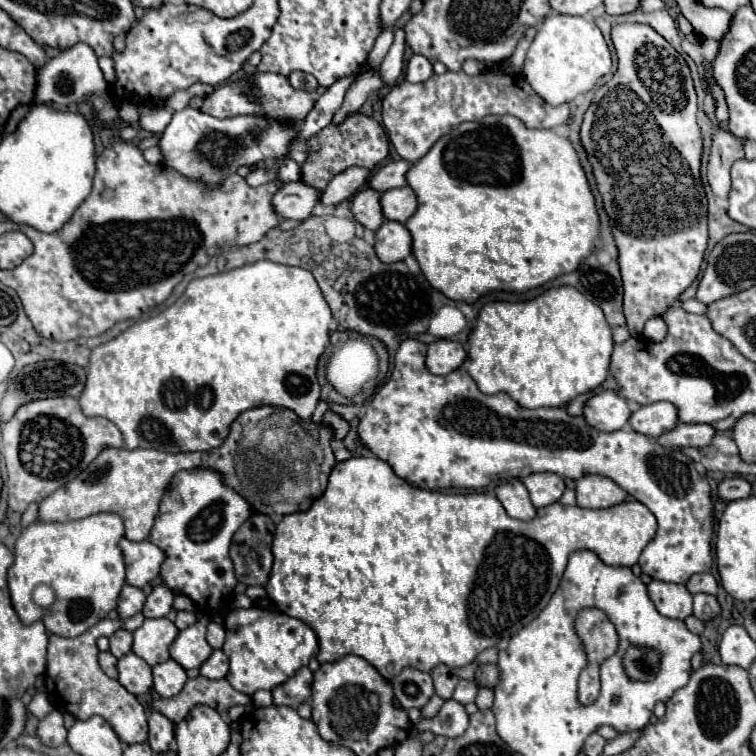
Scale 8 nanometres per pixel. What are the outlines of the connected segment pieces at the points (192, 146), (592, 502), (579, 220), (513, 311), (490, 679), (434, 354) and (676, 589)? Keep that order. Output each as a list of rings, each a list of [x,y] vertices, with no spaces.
[[[188,106],[180,112],[174,112],[174,118],[162,132],[158,146],[164,154],[164,164],[170,168],[176,168],[188,178],[202,178],[208,180],[208,184],[220,184],[224,176],[230,176],[242,164],[250,166],[262,160],[270,162],[274,158],[282,158],[294,138],[296,130],[290,124],[280,124],[262,116],[236,116],[228,120],[216,120],[214,116]]]
[[[584,476],[576,480],[576,498],[580,508],[610,508],[622,504],[628,494],[610,478]]]
[[[510,114],[504,116],[484,116],[478,124],[476,122],[464,122],[460,126],[456,126],[450,134],[442,136],[432,148],[430,152],[416,162],[416,166],[412,166],[406,174],[408,186],[416,192],[418,196],[418,210],[414,212],[414,216],[410,216],[410,220],[406,222],[406,228],[410,230],[414,244],[412,244],[412,252],[416,256],[416,260],[420,262],[420,268],[426,276],[426,280],[440,290],[444,296],[448,296],[450,300],[456,302],[476,302],[482,294],[486,292],[526,292],[526,290],[534,290],[562,274],[574,272],[580,262],[584,258],[588,258],[594,250],[594,244],[598,240],[598,232],[600,232],[600,216],[596,210],[596,198],[590,190],[586,172],[580,164],[580,156],[574,150],[574,146],[570,144],[568,138],[558,136],[552,130],[532,130],[526,128],[526,124]]]
[[[560,286],[544,292],[528,302],[490,302],[478,314],[478,326],[472,330],[466,372],[476,380],[484,394],[506,392],[524,408],[562,406],[574,400],[578,394],[598,388],[610,366],[614,350],[612,330],[604,318],[604,312],[590,302],[582,292],[572,286]]]
[[[482,664],[476,670],[476,682],[486,688],[494,688],[500,680],[500,670],[496,664]]]
[[[436,340],[428,346],[426,366],[432,374],[448,374],[462,366],[466,360],[466,350],[452,340]]]
[[[652,580],[648,584],[648,594],[662,616],[684,620],[692,614],[692,594],[684,584]]]

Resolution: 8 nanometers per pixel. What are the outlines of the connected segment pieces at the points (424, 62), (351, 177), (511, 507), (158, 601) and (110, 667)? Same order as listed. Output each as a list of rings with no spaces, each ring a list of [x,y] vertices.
[[[412,56],[408,66],[406,66],[406,80],[408,82],[424,82],[434,74],[432,64],[428,62],[428,58],[424,56]]]
[[[352,166],[340,174],[336,174],[328,188],[322,192],[322,204],[340,204],[348,198],[352,198],[360,188],[366,186],[368,178],[372,176],[372,170]]]
[[[510,480],[506,484],[496,486],[496,498],[502,502],[506,508],[508,516],[516,520],[532,520],[536,516],[536,508],[530,502],[528,490],[520,480]]]
[[[164,584],[156,586],[154,592],[146,598],[142,614],[146,618],[162,618],[172,610],[172,600],[174,600],[174,594],[168,586],[164,586]]]
[[[100,652],[100,666],[102,670],[110,676],[110,678],[118,678],[118,670],[116,670],[116,658],[110,652]]]

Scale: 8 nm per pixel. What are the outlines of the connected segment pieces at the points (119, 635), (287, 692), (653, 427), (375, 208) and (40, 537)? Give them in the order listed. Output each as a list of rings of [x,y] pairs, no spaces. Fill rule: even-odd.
[[[116,630],[110,636],[110,652],[120,658],[132,650],[132,634],[128,630]]]
[[[308,666],[300,668],[292,680],[286,680],[280,684],[280,688],[272,690],[274,704],[284,704],[290,708],[298,708],[300,702],[306,702],[310,698],[310,688],[312,688],[312,672]]]
[[[670,402],[640,406],[630,418],[630,426],[636,432],[652,438],[658,438],[664,432],[670,432],[676,424],[678,424],[678,408]]]
[[[364,188],[352,198],[352,214],[368,230],[378,230],[382,226],[382,222],[384,222],[380,196],[382,194],[378,190]]]
[[[102,512],[72,522],[42,522],[26,526],[14,546],[14,564],[8,568],[8,588],[12,606],[24,624],[42,620],[46,630],[58,636],[80,636],[110,610],[116,608],[120,590],[126,582],[124,558],[118,546],[124,536],[124,522],[118,514]],[[38,584],[54,588],[56,600],[48,608],[40,608],[32,600]]]

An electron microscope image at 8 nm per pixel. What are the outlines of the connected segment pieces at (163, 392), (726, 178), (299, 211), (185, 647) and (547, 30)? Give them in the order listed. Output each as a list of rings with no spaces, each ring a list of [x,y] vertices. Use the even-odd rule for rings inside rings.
[[[268,260],[254,262],[240,266],[230,272],[220,272],[214,276],[206,278],[194,278],[184,294],[166,310],[162,312],[147,312],[139,320],[128,320],[128,326],[116,334],[114,338],[108,338],[106,342],[94,346],[92,344],[92,354],[90,354],[90,366],[88,366],[88,380],[86,388],[80,396],[80,406],[86,416],[102,416],[114,422],[122,436],[126,448],[156,448],[162,452],[208,452],[212,448],[218,448],[224,438],[228,436],[228,428],[232,420],[244,410],[268,404],[268,406],[282,406],[288,410],[294,410],[300,418],[310,418],[318,400],[320,400],[320,384],[316,378],[316,364],[326,346],[330,344],[330,324],[332,324],[332,310],[328,302],[322,296],[322,290],[308,270],[300,270],[294,266],[284,266],[284,264],[274,264]]]
[[[716,128],[712,134],[712,150],[708,158],[708,184],[714,192],[714,196],[728,198],[730,194],[730,166],[738,158],[744,158],[742,140],[738,140],[728,130]]]
[[[302,180],[284,184],[280,192],[272,198],[272,206],[282,218],[292,218],[292,220],[306,220],[314,206],[320,202],[320,190],[304,184]]]
[[[198,614],[198,622],[182,630],[170,646],[172,660],[176,660],[184,670],[200,668],[202,662],[212,654],[212,648],[206,642],[206,624],[208,618]]]
[[[550,14],[538,28],[526,54],[522,74],[540,98],[552,106],[560,106],[592,90],[594,84],[610,72],[610,68],[612,60],[608,44],[592,20],[568,14]]]

